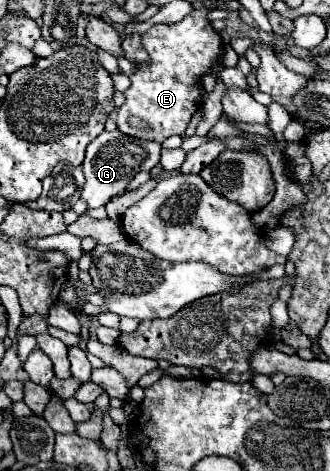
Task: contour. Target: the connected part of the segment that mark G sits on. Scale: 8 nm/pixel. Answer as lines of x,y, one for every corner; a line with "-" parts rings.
102,131
86,149
86,159
82,163
86,183
82,189
82,199
88,207
104,207
114,195
122,193
140,167
156,167
160,161
160,143
132,139
120,131

